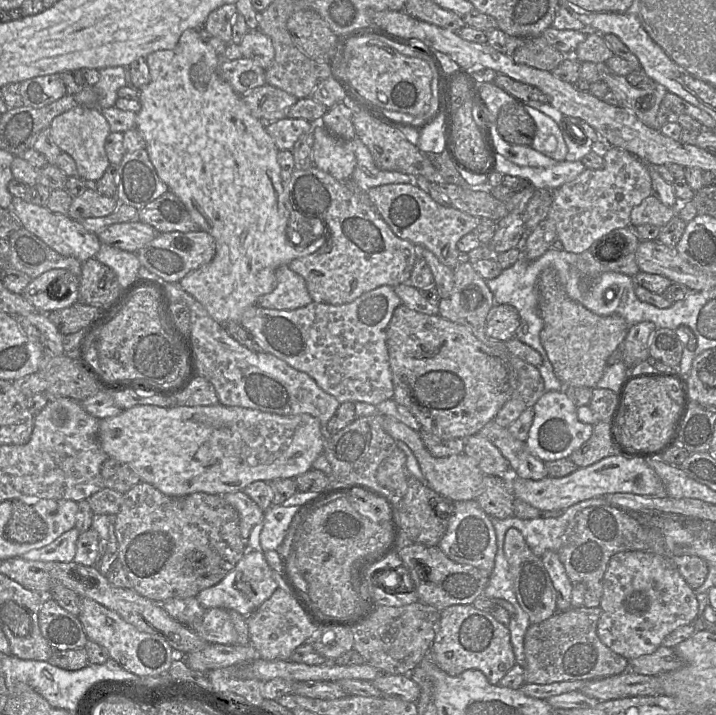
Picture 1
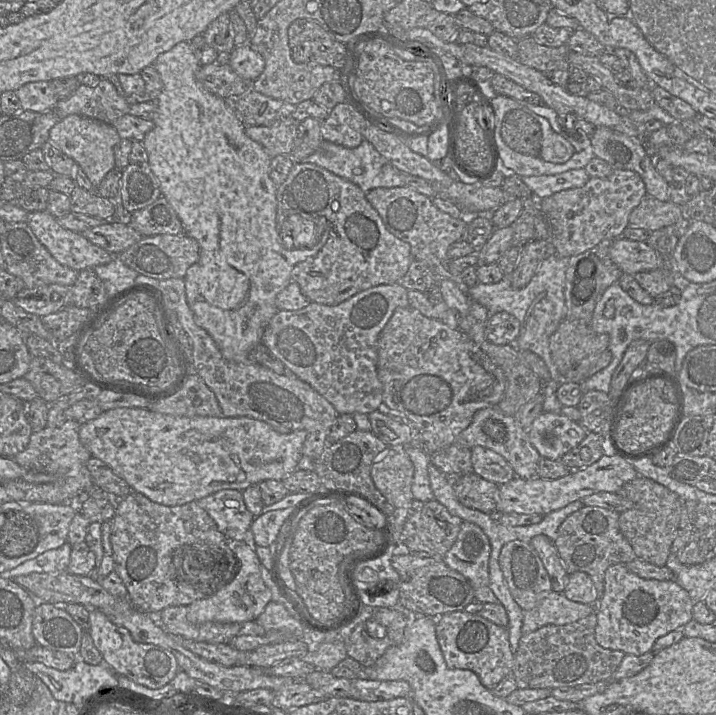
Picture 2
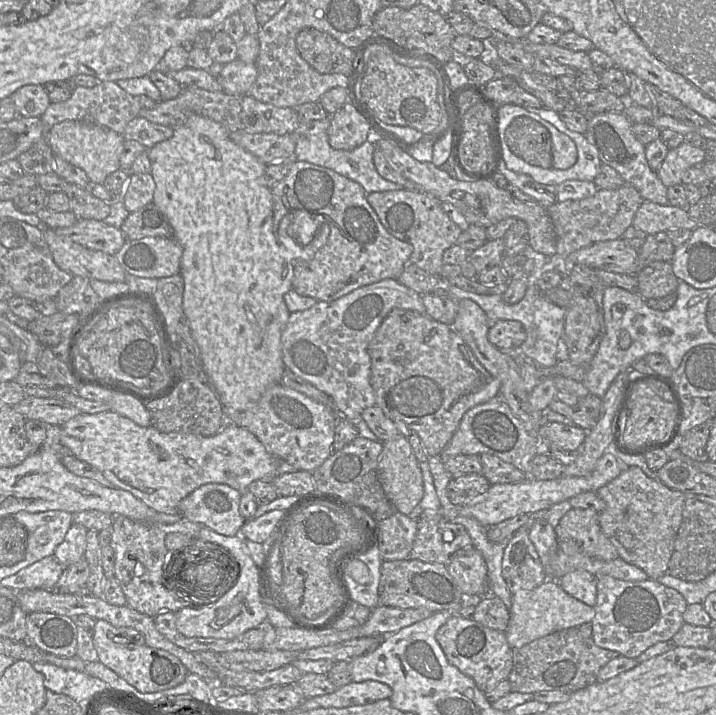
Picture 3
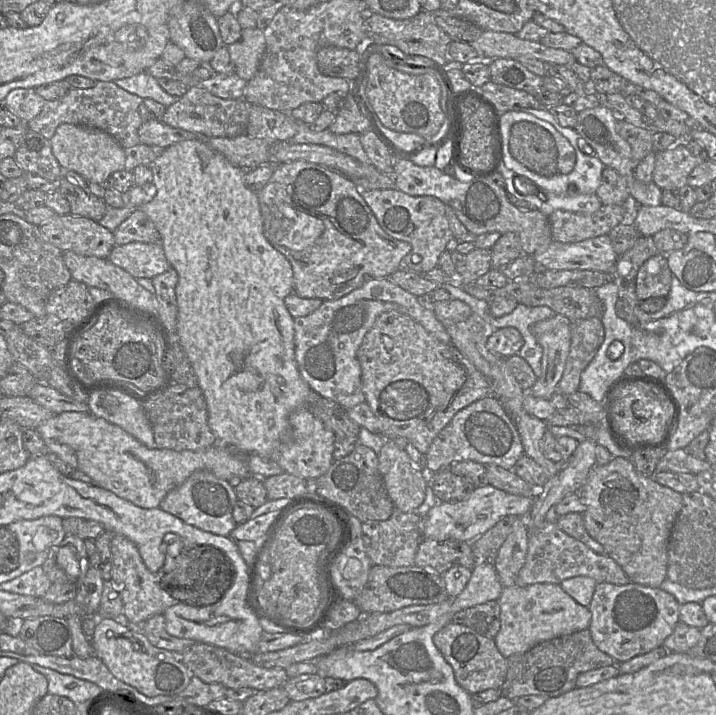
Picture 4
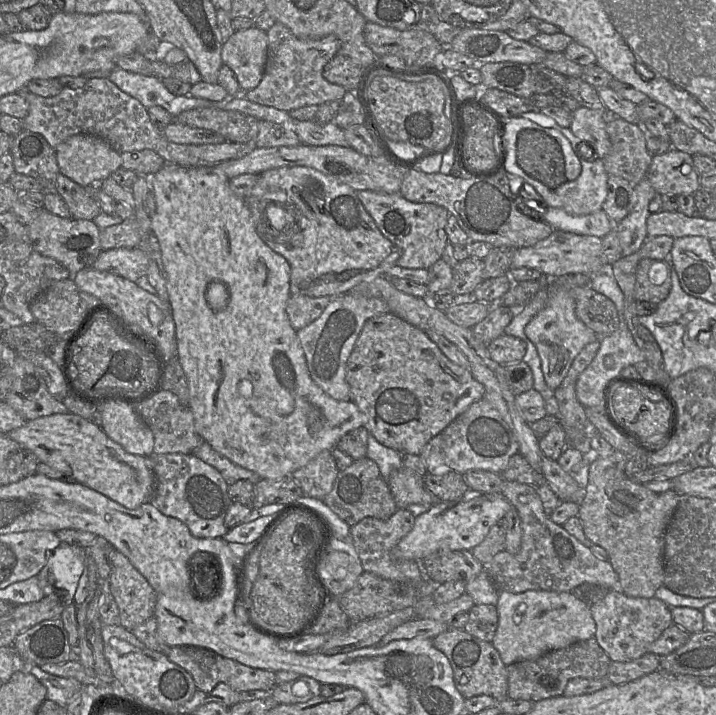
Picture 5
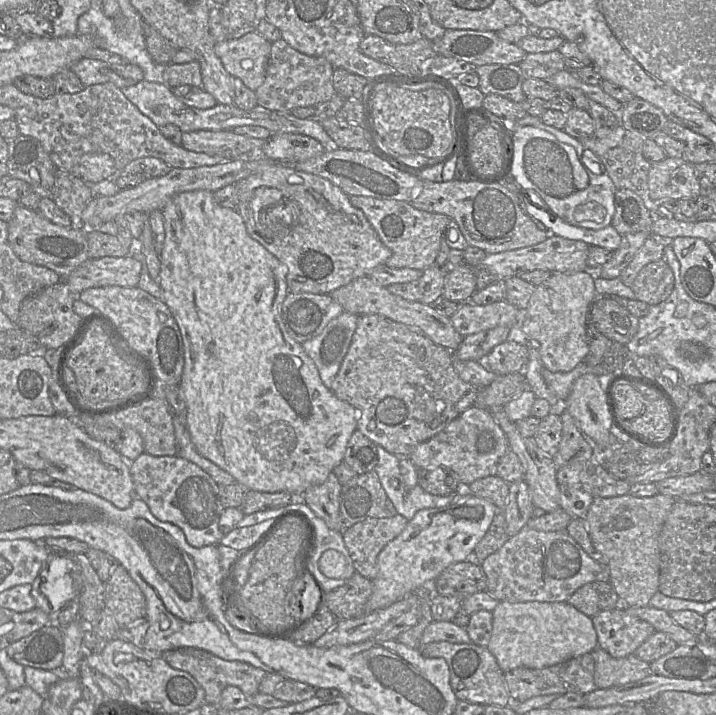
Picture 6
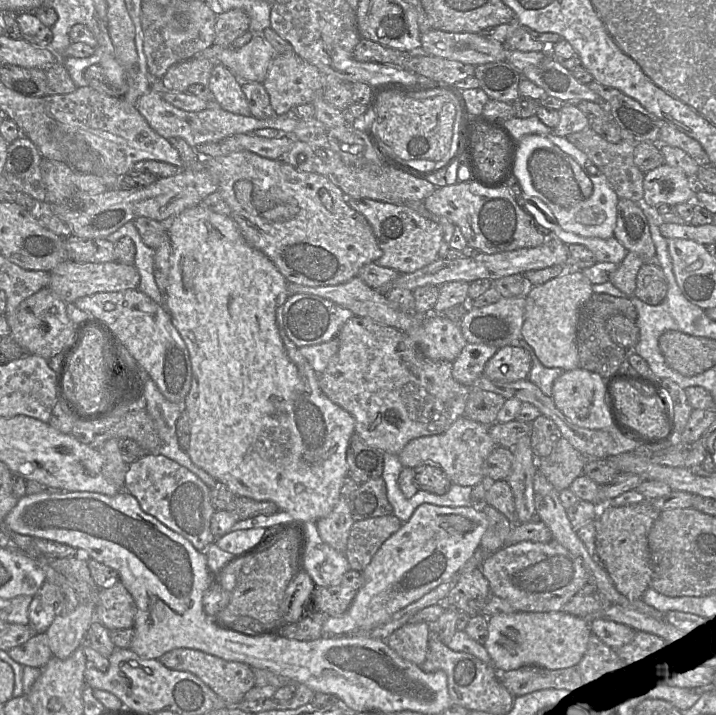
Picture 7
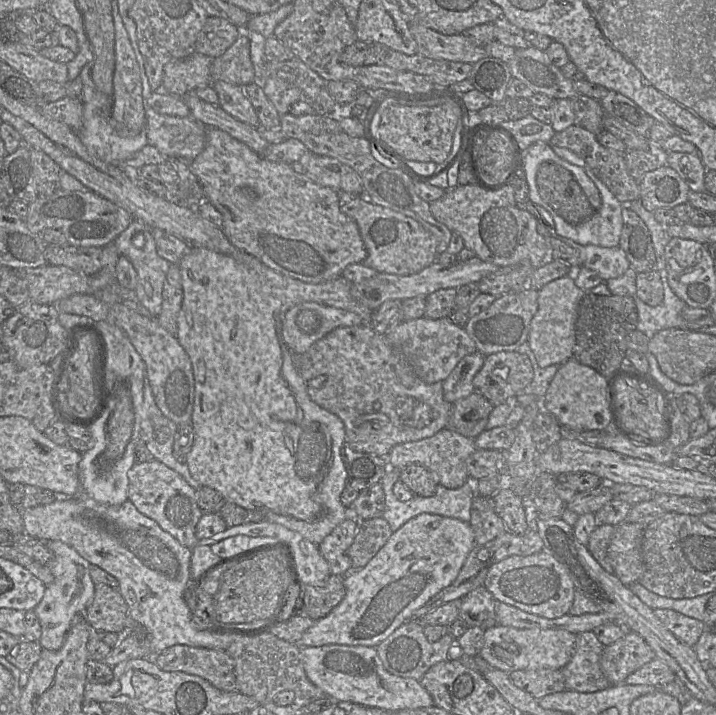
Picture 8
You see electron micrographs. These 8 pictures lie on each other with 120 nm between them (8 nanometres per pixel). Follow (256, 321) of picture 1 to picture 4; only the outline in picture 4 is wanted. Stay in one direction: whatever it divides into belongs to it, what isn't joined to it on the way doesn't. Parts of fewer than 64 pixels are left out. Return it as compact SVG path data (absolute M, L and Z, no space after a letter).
M390 278L370 280L337 300L323 301L313 313L294 318L295 359L300 375L313 391L337 402L346 410L366 401L362 391L361 366L357 359L357 350L377 317L387 311L397 311L410 316L437 339L445 344L452 344L443 323L432 310L419 302L416 295L402 289Z

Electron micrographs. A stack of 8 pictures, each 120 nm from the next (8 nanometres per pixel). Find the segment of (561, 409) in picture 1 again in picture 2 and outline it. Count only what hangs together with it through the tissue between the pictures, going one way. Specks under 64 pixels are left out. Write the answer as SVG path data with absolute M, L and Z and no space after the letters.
M543 411L528 430L529 439L541 457L560 460L587 435L581 423L561 413Z

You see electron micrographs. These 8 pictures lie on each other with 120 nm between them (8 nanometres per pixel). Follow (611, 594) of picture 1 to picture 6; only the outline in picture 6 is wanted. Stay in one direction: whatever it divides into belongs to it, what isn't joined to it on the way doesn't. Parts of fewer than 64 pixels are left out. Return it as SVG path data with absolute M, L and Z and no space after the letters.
M623 605L598 613L592 617L592 622L597 633L598 647L614 658L634 654L656 632L648 622L629 615Z

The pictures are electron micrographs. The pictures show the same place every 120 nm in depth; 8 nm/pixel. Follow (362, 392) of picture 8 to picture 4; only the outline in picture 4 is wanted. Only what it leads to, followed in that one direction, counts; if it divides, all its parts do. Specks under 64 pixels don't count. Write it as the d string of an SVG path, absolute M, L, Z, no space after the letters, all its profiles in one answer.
M387 311L377 317L357 350L357 359L361 366L362 391L378 420L379 434L403 448L410 442L423 454L458 411L492 394L490 379L455 346L443 343L413 318L397 311Z

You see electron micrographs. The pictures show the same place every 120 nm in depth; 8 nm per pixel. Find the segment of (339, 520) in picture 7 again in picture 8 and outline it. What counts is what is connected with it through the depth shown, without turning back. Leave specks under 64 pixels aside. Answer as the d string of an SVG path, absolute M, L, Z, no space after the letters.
M353 515L348 516L318 545L332 575L346 576L352 571L349 549L357 534L359 521Z

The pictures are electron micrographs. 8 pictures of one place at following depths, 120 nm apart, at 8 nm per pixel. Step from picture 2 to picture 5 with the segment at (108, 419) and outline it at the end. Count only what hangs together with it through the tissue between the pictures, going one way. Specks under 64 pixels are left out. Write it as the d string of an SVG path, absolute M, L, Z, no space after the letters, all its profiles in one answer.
M73 413L52 414L26 421L20 428L7 433L23 449L32 451L39 462L74 478L83 484L124 506L137 509L150 502L155 490L155 476L152 469L152 457L143 457L126 452L118 443L104 432L101 426Z

